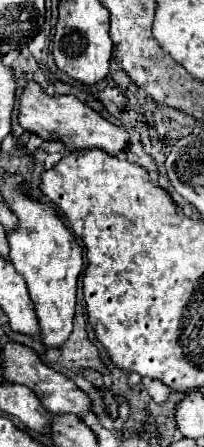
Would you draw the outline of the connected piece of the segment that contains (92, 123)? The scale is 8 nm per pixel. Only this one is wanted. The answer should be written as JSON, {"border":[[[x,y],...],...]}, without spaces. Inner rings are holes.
{"border":[[[36,82],[26,84],[26,88],[20,96],[18,120],[28,132],[32,132],[44,140],[58,140],[60,138],[60,142],[66,146],[68,152],[100,148],[100,150],[106,150],[106,152],[118,156],[130,144],[130,134],[126,128],[108,122],[96,110],[82,104],[76,96],[48,96],[40,88],[40,84],[36,84]]]}

